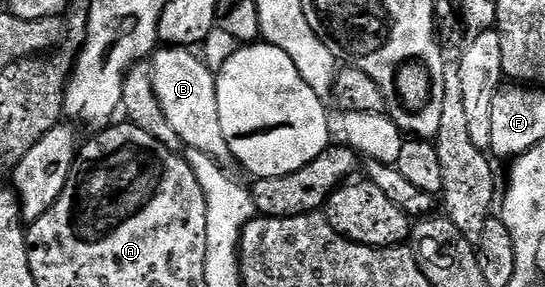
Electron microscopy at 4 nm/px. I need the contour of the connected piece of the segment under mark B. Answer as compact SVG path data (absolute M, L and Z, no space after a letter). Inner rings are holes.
M166 45L161 49L153 52L150 77L169 125L172 125L179 140L187 148L209 155L218 164L228 164L232 156L220 133L218 80L215 72L197 54L194 56L193 50L173 45Z

